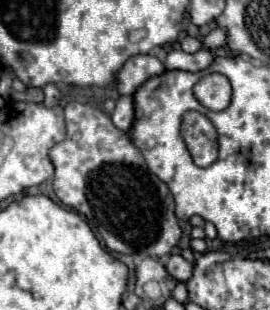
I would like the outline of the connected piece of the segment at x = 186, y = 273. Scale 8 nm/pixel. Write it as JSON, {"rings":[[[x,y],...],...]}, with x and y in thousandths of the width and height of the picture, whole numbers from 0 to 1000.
{"rings":[[[619,826],[611,832],[611,865],[663,910],[693,910],[707,897],[707,877],[715,877],[715,852],[678,839],[670,826]]]}

